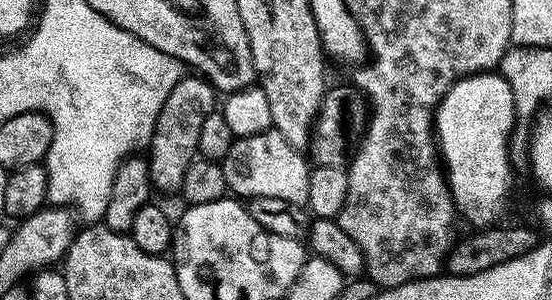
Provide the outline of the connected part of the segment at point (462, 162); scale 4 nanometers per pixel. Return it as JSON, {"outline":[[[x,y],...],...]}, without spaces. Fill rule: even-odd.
{"outline":[[[496,71],[475,73],[473,77],[463,77],[462,80],[450,87],[450,91],[446,91],[446,95],[440,100],[439,107],[436,108],[434,114],[434,132],[436,134],[438,156],[442,162],[444,176],[448,179],[448,189],[452,192],[452,202],[456,205],[457,214],[463,220],[465,217],[472,224],[471,228],[473,230],[481,231],[499,226],[503,222],[500,220],[503,219],[504,212],[508,209],[508,196],[512,193],[512,161],[508,158],[508,140],[512,137],[512,128],[516,125],[516,116],[518,116],[518,110],[514,103],[514,91],[510,91],[510,83],[506,83],[506,79]]]}

